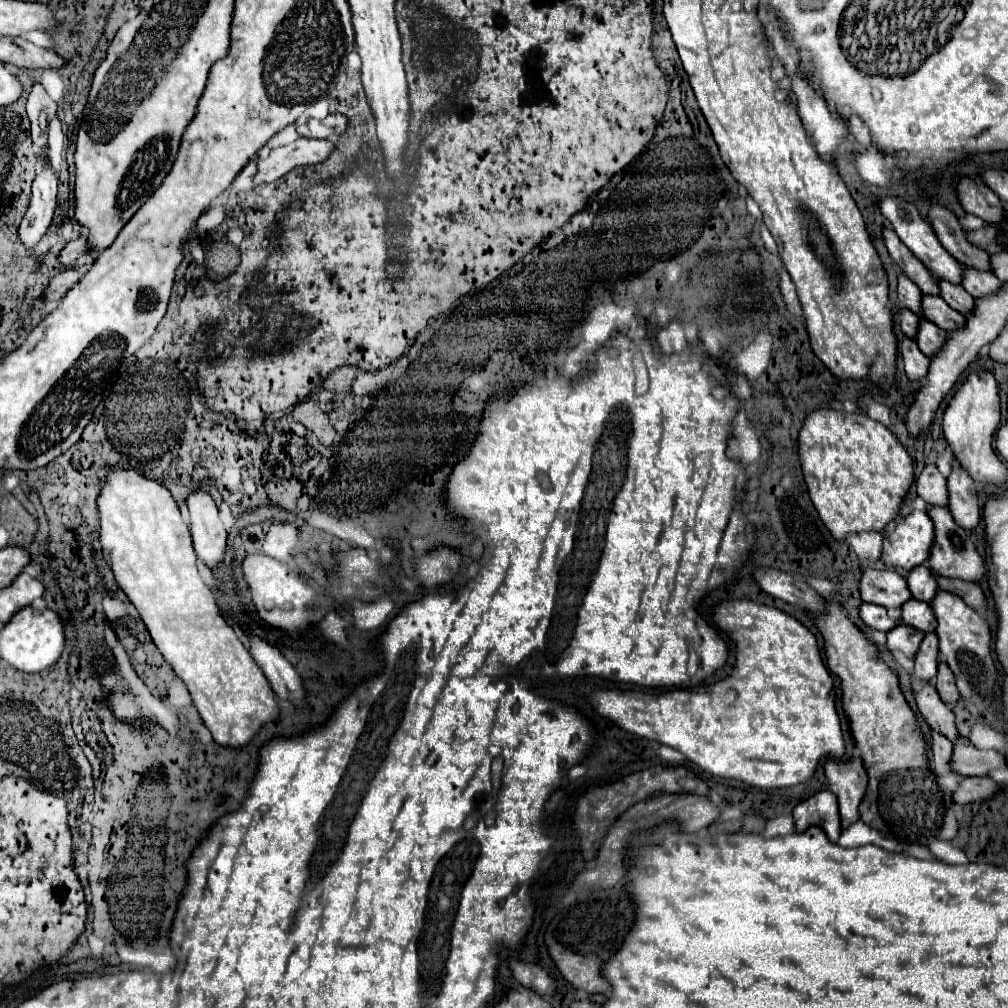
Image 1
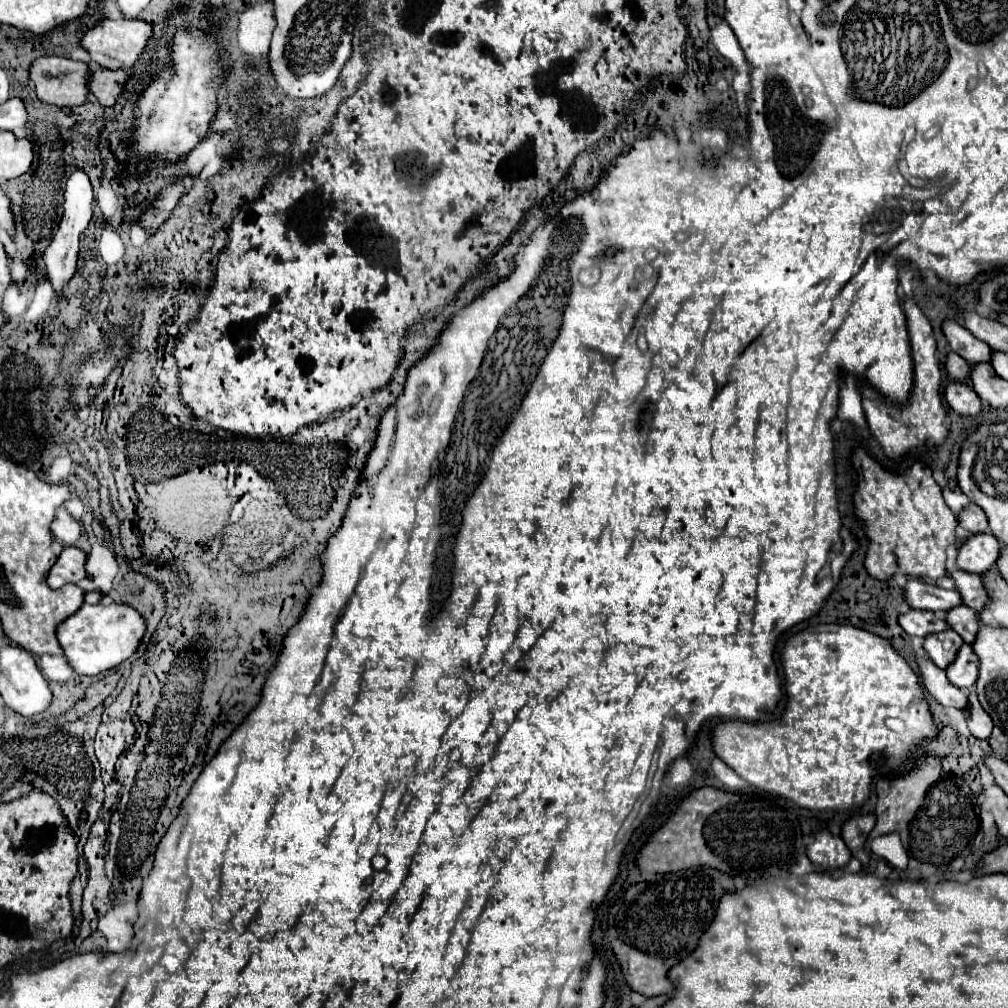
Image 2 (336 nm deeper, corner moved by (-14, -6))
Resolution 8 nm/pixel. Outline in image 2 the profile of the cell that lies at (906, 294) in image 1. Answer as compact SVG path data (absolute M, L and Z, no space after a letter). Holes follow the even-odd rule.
M946 319L946 321L942 321L942 331L944 331L946 341L952 347L952 351L956 351L968 363L990 361L992 349L984 341L978 341L966 327L958 325L956 321Z

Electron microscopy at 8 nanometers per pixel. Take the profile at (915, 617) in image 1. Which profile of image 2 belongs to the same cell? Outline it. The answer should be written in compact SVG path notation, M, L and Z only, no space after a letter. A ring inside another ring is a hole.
M958 605L946 613L946 623L950 629L954 629L966 643L972 643L978 631L978 617L976 611L966 609L964 605Z

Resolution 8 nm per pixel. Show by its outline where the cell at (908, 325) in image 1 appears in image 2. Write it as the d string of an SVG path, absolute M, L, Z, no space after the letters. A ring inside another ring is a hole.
M948 351L946 355L946 371L950 375L950 379L960 379L964 383L968 383L968 363L954 351Z

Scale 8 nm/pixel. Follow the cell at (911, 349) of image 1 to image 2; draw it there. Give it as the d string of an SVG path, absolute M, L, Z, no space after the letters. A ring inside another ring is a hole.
M950 379L944 387L944 399L960 415L976 415L982 409L980 397L970 385L964 385L962 381Z

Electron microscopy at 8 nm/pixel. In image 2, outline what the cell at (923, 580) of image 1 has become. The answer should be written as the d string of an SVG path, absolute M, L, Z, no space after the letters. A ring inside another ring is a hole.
M954 571L950 577L956 583L958 593L962 595L962 603L974 611L982 609L986 605L986 597L982 597L982 581L978 581L978 575L966 573L966 571Z

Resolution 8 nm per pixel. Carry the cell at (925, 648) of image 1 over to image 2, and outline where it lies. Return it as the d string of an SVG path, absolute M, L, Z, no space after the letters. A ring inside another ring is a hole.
M962 645L954 663L946 667L946 677L954 687L960 689L968 689L974 685L976 677L978 677L978 659L972 653L970 645Z

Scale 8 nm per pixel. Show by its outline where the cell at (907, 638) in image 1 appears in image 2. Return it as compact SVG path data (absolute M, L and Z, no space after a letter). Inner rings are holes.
M952 629L942 631L942 633L934 633L934 635L926 637L926 641L924 641L924 649L926 649L928 657L940 669L946 669L954 661L960 645L962 645L962 637L958 633L954 633Z

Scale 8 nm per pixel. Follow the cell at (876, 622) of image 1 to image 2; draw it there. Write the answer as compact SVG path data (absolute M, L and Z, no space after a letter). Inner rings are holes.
M910 609L908 613L898 617L898 623L902 625L902 629L908 635L916 635L916 637L926 637L926 635L940 633L940 631L948 629L944 615L934 613L934 611L914 611L914 609Z

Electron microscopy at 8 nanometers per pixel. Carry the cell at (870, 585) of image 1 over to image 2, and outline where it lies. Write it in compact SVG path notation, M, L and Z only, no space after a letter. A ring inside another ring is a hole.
M908 579L904 587L906 603L912 609L926 609L926 611L948 611L962 603L956 591L940 589L938 585L924 583L922 579Z

